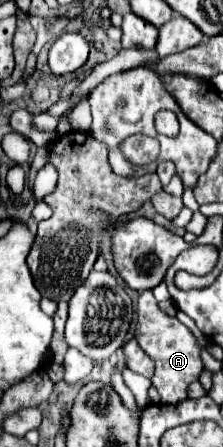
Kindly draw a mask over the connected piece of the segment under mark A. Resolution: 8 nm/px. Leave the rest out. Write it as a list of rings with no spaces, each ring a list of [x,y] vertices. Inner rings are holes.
[[[152,291],[140,293],[138,299],[138,325],[136,325],[136,341],[138,345],[146,351],[146,355],[154,361],[156,373],[152,377],[152,385],[160,393],[160,403],[170,405],[170,403],[180,403],[188,397],[188,387],[192,381],[196,381],[204,369],[202,357],[200,357],[200,343],[198,339],[176,319],[166,315]]]

